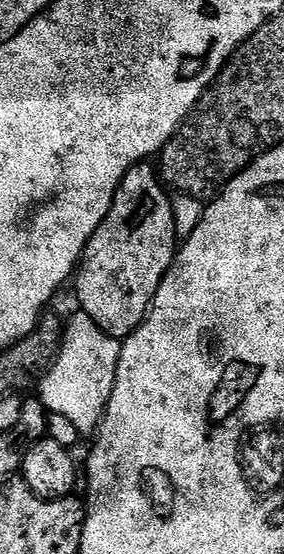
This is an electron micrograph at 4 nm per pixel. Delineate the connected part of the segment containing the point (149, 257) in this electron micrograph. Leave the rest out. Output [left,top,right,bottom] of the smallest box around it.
[74,163,178,339]

